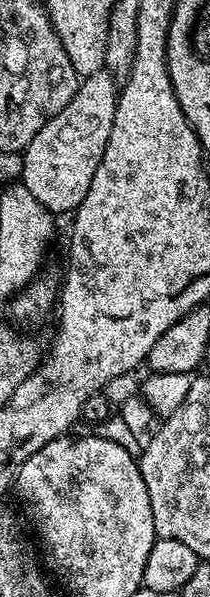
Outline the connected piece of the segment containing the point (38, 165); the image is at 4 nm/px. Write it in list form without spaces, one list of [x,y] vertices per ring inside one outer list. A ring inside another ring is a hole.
[[[108,70],[83,76],[70,105],[66,105],[62,113],[48,118],[46,125],[42,125],[34,141],[30,141],[22,153],[24,164],[20,167],[19,178],[53,216],[67,216],[75,212],[76,207],[82,205],[82,197],[86,197],[86,192],[90,190],[98,161],[102,161],[102,153],[106,153],[110,125],[114,125],[117,94],[117,80]]]

